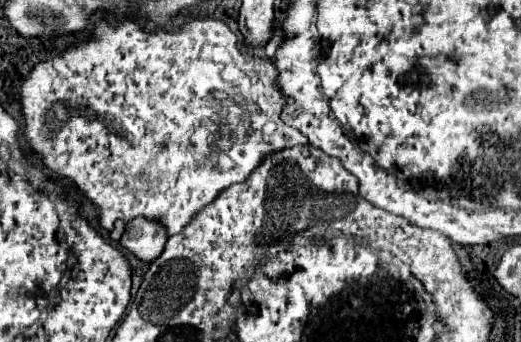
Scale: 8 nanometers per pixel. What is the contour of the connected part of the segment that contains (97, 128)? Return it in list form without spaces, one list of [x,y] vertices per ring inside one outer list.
[[[135,18],[124,19],[118,22],[113,28],[105,20],[99,20],[95,26],[95,34],[89,42],[79,42],[77,46],[69,48],[67,52],[49,58],[47,62],[35,66],[35,70],[27,76],[23,88],[21,88],[21,106],[23,106],[23,116],[27,122],[25,136],[29,140],[29,146],[43,158],[45,166],[51,168],[55,174],[73,180],[79,190],[99,208],[101,224],[111,230],[115,220],[133,220],[137,216],[147,216],[159,220],[165,228],[167,234],[177,234],[183,230],[185,224],[189,224],[199,212],[199,208],[205,208],[215,200],[215,194],[219,194],[223,188],[243,182],[249,172],[259,166],[259,160],[267,156],[267,152],[277,152],[307,144],[307,138],[297,128],[286,125],[280,118],[280,114],[287,103],[292,103],[292,99],[279,96],[279,90],[275,92],[275,66],[271,58],[253,58],[249,54],[243,54],[237,48],[237,36],[227,28],[225,22],[213,20],[213,18],[189,18],[187,24],[183,26],[181,32],[169,34],[169,32],[155,32],[147,34],[142,30]]]

